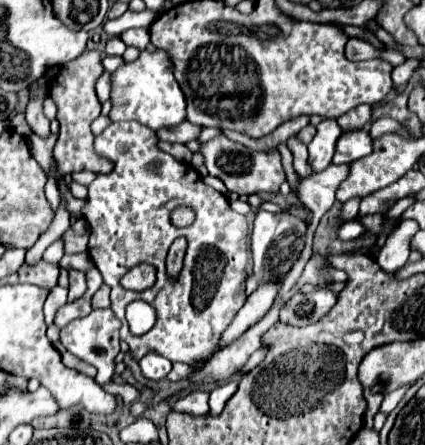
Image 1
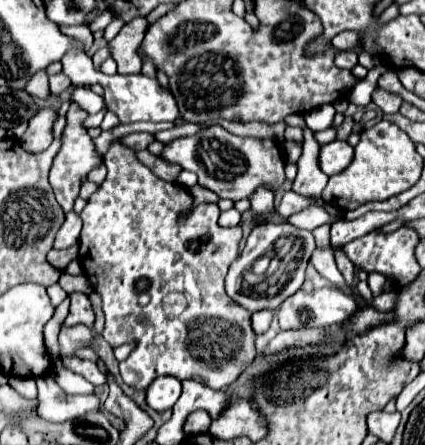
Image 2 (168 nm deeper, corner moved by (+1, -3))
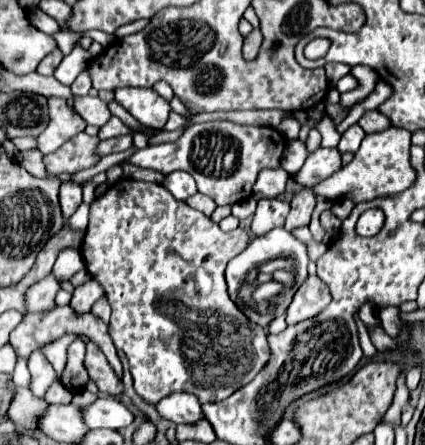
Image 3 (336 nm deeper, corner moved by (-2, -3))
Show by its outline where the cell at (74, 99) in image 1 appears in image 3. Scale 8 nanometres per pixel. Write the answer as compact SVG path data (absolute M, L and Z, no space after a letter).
M62 182L60 186L60 206L62 206L62 216L64 222L76 212L76 208L82 204L82 188L76 186L74 182Z

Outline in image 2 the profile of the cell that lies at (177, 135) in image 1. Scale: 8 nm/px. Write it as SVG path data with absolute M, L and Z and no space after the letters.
M141 132L141 134L127 134L123 138L123 142L127 146L131 146L133 150L145 150L151 142L155 142L155 136L153 134L147 134L147 132Z

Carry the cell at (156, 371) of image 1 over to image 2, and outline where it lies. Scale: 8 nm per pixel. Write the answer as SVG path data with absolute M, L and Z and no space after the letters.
M171 376L155 378L155 382L147 386L147 404L153 410L161 412L161 410L173 408L179 394L181 394L181 382L177 378L171 378Z

